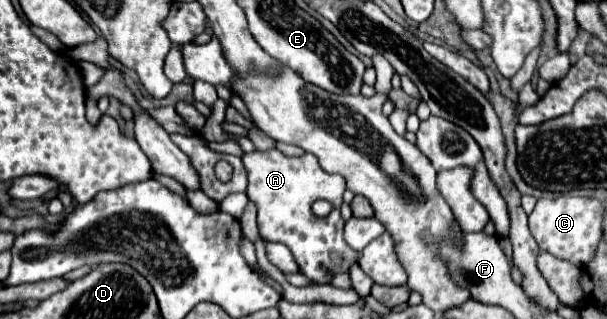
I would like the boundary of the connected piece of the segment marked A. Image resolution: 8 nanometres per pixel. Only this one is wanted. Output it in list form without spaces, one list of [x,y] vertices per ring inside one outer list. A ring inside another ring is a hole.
[[[277,149],[255,151],[253,155],[243,157],[243,165],[247,169],[247,197],[257,205],[257,223],[261,229],[261,237],[271,237],[271,241],[283,243],[293,253],[301,273],[313,279],[317,285],[329,283],[333,275],[348,271],[353,288],[361,298],[370,294],[374,282],[367,276],[358,264],[359,253],[353,253],[343,239],[343,219],[351,219],[351,207],[341,205],[345,193],[345,179],[341,175],[329,175],[321,169],[317,157],[285,157]],[[317,199],[325,199],[333,205],[333,211],[327,217],[315,217],[311,205]],[[341,207],[341,215],[339,215]],[[341,227],[341,233],[337,233]],[[349,267],[350,270],[349,270]]]

